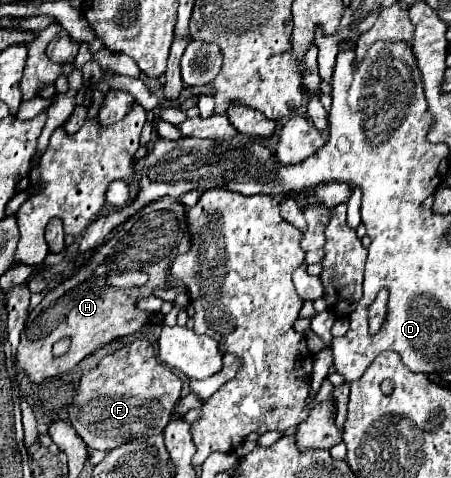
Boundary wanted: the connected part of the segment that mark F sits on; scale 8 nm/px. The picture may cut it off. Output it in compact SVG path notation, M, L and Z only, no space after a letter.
M147 339L133 341L107 355L99 365L81 377L75 403L69 407L69 421L91 449L113 449L127 441L143 441L163 433L181 395L179 375L157 361Z

